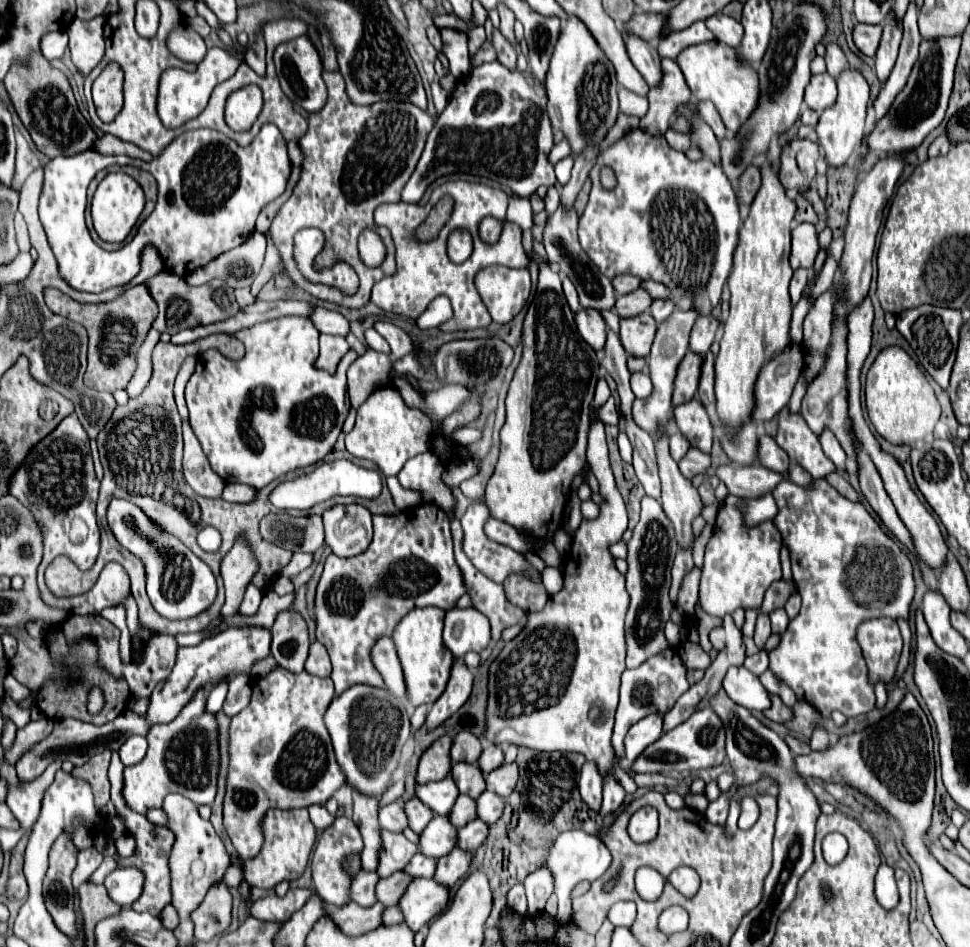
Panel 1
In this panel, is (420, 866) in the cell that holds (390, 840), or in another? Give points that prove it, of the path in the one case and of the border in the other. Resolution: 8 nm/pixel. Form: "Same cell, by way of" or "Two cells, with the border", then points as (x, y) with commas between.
Two cells, with the border (403, 871), (403, 868), (410, 862), (410, 859), (412, 859), (412, 857), (414, 857), (414, 855), (417, 852)

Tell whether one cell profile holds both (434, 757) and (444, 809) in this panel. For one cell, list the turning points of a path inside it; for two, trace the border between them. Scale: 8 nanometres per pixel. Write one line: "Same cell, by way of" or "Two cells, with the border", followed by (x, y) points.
Two cells, with the border (417, 784), (441, 781), (442, 779), (448, 777), (448, 775), (451, 775)

